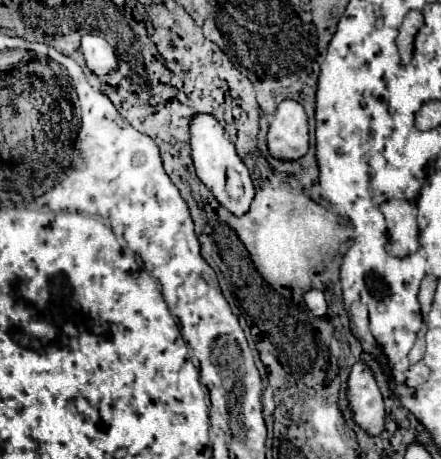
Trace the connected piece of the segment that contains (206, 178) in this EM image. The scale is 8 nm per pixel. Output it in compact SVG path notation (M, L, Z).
M196 113L190 119L190 147L192 159L198 173L198 179L212 191L222 207L232 211L234 215L244 215L254 199L254 185L250 179L248 167L242 163L234 143L228 139L224 131L224 123L218 121L210 113Z

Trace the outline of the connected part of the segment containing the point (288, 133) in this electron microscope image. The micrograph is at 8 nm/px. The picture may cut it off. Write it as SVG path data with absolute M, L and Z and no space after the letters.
M282 101L268 129L268 149L280 159L300 159L308 151L308 115L298 101Z

